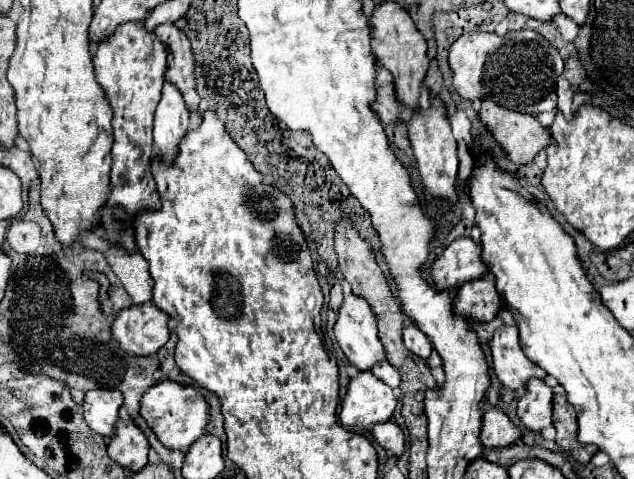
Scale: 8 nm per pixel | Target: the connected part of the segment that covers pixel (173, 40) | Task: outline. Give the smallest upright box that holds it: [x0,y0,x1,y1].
[155,23,199,113]

